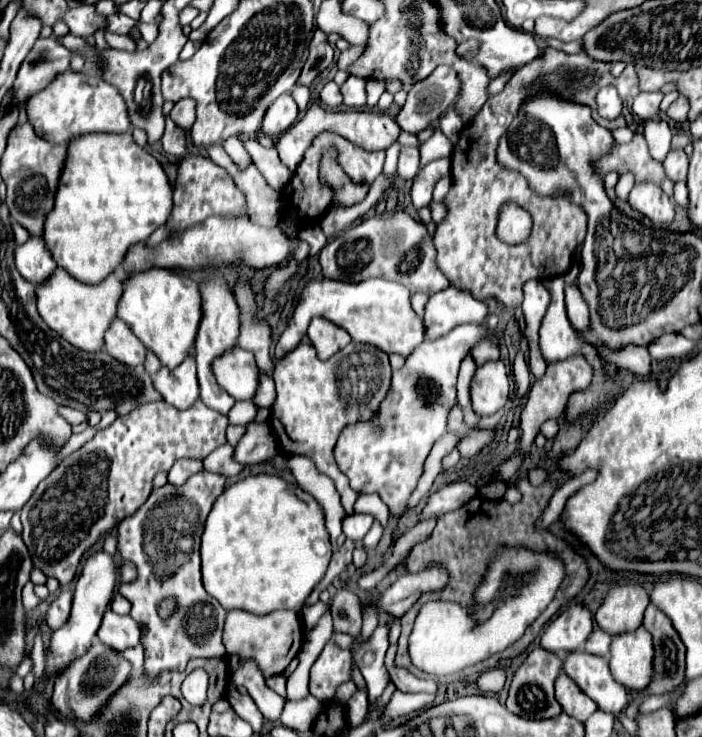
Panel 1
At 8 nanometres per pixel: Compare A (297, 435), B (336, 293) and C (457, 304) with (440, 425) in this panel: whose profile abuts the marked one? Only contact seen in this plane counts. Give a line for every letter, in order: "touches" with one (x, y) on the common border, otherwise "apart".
A: touches (353, 423)
B: touches (415, 347)
C: touches (452, 329)

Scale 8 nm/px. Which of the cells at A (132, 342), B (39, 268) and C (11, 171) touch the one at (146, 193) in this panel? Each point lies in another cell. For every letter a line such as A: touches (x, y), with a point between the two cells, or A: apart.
A: apart
B: touches (50, 251)
C: touches (56, 191)

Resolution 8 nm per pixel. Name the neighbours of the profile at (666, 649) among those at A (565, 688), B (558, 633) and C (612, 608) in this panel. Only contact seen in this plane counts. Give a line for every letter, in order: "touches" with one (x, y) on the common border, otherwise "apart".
A: apart
B: apart
C: touches (643, 613)

